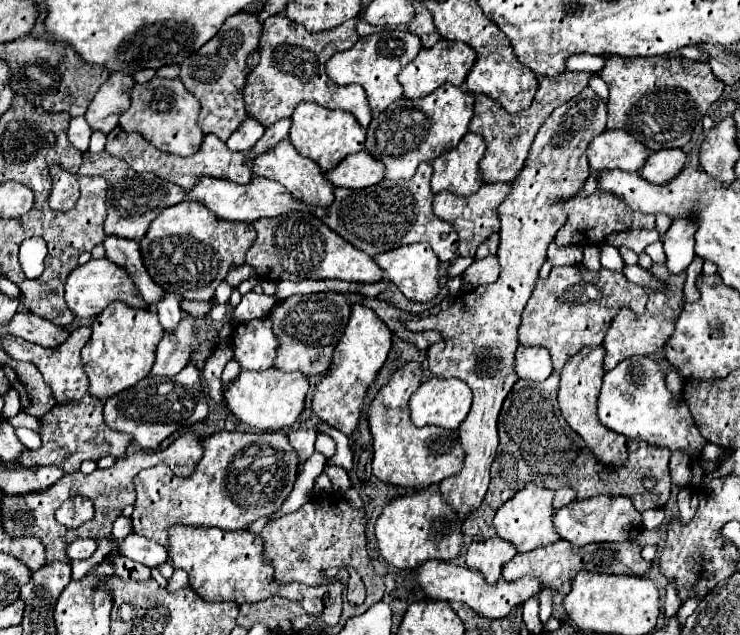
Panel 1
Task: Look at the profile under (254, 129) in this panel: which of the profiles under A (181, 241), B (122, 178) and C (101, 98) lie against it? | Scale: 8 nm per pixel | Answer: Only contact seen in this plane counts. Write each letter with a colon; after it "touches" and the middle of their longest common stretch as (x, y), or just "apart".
A: apart
B: apart
C: apart

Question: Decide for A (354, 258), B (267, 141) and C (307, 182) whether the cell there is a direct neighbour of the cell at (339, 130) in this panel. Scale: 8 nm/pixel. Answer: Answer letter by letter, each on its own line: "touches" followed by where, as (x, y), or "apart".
A: apart
B: touches (290, 128)
C: touches (304, 156)

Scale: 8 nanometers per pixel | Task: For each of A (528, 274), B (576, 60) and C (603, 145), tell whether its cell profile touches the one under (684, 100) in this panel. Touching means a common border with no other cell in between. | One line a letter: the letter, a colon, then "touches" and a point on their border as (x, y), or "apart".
A: touches (606, 114)
B: touches (603, 64)
C: touches (630, 135)

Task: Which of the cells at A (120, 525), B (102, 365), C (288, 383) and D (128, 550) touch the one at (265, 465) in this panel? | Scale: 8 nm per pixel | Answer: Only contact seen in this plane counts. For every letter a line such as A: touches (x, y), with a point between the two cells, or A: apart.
A: touches (131, 523)
B: apart
C: touches (272, 430)
D: touches (148, 538)

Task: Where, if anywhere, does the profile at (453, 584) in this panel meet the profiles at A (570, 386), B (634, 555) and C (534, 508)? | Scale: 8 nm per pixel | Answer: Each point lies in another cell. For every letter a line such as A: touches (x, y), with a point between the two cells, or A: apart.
A: apart
B: touches (523, 578)
C: apart

